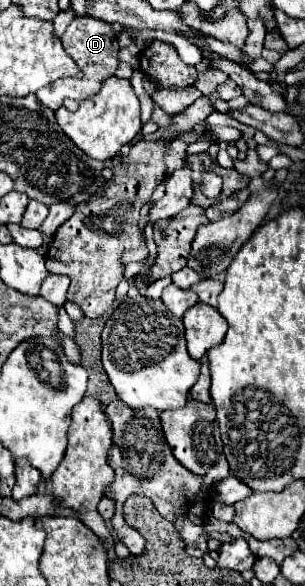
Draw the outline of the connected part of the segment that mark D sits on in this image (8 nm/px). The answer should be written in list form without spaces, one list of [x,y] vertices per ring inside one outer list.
[[[76,17],[66,33],[60,37],[62,39],[62,45],[66,49],[68,55],[72,55],[72,59],[78,63],[78,67],[82,69],[82,77],[80,79],[58,79],[54,81],[52,85],[46,85],[42,89],[36,91],[36,97],[38,101],[44,105],[44,107],[50,107],[52,111],[56,111],[64,99],[74,99],[74,101],[82,101],[94,93],[100,91],[100,85],[104,79],[112,77],[118,69],[118,37],[112,29],[110,23],[104,23],[100,19],[94,19],[94,17]]]

